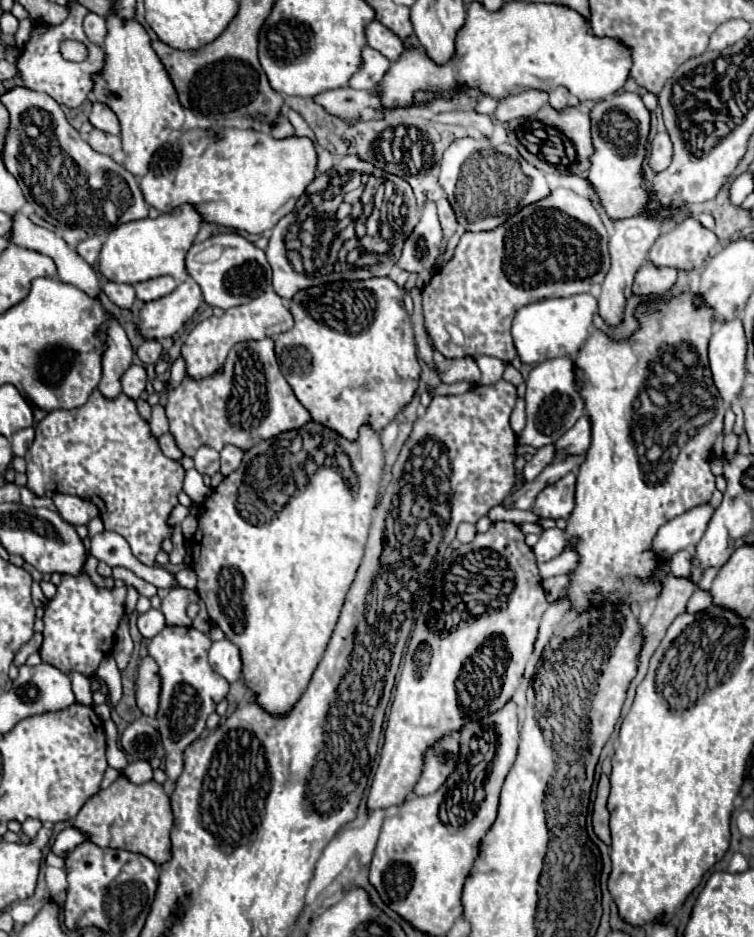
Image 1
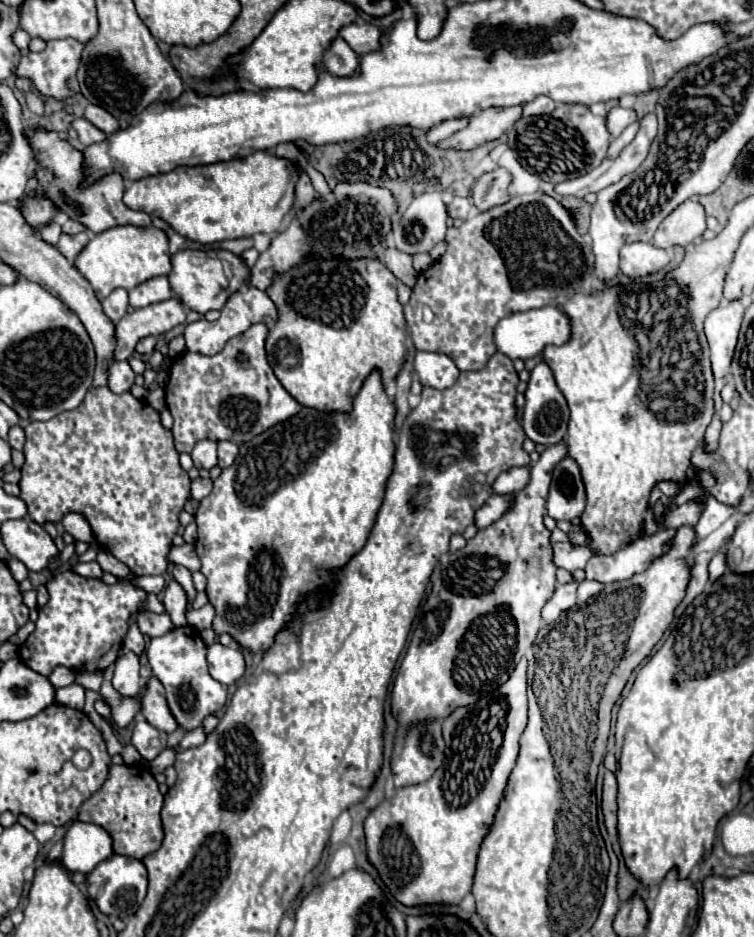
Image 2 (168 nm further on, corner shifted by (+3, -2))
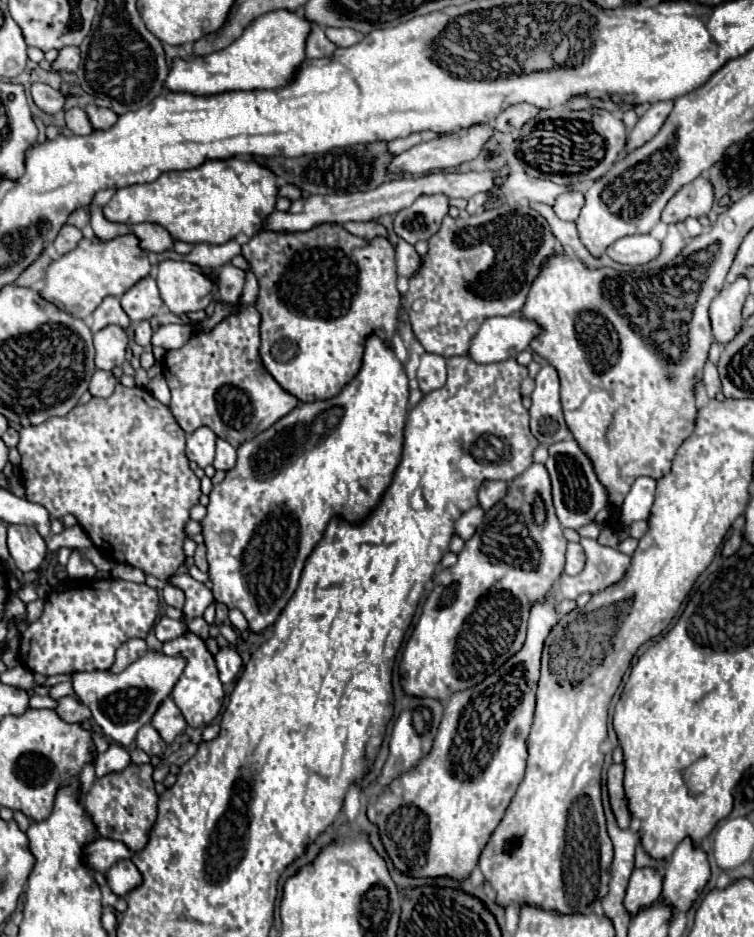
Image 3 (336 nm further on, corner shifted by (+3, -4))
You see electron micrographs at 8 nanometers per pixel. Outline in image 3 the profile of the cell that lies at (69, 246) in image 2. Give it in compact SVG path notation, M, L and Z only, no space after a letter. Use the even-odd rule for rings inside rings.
M64 225L62 231L58 233L56 241L54 241L54 249L58 255L66 255L70 253L70 249L74 249L78 245L78 241L82 239L82 231L72 227L72 225Z

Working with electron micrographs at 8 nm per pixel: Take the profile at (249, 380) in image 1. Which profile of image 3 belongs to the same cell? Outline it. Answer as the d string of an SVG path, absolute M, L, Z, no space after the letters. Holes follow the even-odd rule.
M254 307L244 309L242 313L224 319L212 333L194 333L182 349L168 351L164 357L164 377L168 381L172 401L170 411L184 433L194 433L194 429L210 427L220 439L230 441L230 445L238 447L244 441L250 441L254 435L272 427L278 419L290 413L298 399L284 391L274 377L264 369L260 353L260 313Z

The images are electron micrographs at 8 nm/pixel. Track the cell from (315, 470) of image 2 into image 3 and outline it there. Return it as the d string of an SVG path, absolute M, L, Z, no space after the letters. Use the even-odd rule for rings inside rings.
M370 335L366 341L364 349L364 359L362 359L362 369L358 375L342 389L340 395L326 399L326 401L314 401L314 403L300 403L294 411L284 415L280 421L276 421L270 429L262 431L254 439L242 443L238 447L238 461L236 467L226 471L226 477L222 483L212 487L210 493L210 503L208 503L208 513L202 519L202 537L206 543L206 557L208 557L208 577L214 583L212 593L218 603L224 603L230 611L240 609L248 621L248 627L252 633L262 633L264 629L272 627L274 621L278 619L280 611L286 607L286 601L290 601L294 589L298 587L298 577L302 573L302 565L306 563L306 557L314 551L314 545L322 541L322 533L326 531L326 525L334 517L342 517L344 521L362 521L362 517L368 517L378 507L378 501L382 499L382 493L388 489L394 469L400 461L402 453L402 429L406 421L406 407L408 407L408 377L404 373L404 367L396 359L394 351L386 347L376 335Z

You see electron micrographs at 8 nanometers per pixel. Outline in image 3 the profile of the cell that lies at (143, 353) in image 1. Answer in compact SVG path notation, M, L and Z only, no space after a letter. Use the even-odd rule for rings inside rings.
M140 321L134 325L134 341L140 347L150 347L150 339L152 339L152 327L148 321Z

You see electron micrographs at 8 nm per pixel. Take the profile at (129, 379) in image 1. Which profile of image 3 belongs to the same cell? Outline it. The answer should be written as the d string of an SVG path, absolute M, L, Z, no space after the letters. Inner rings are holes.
M96 371L94 373L94 377L92 377L92 381L90 381L90 387L88 387L88 391L94 395L94 397L110 397L112 393L114 393L114 389L116 389L116 385L118 385L120 381L114 377L114 373L112 371Z

